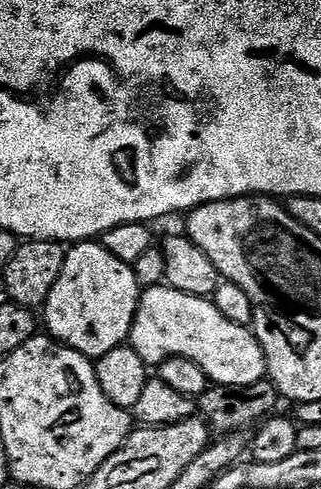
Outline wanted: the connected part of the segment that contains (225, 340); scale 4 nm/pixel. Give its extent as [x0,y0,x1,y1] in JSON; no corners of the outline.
[128,284,266,386]

